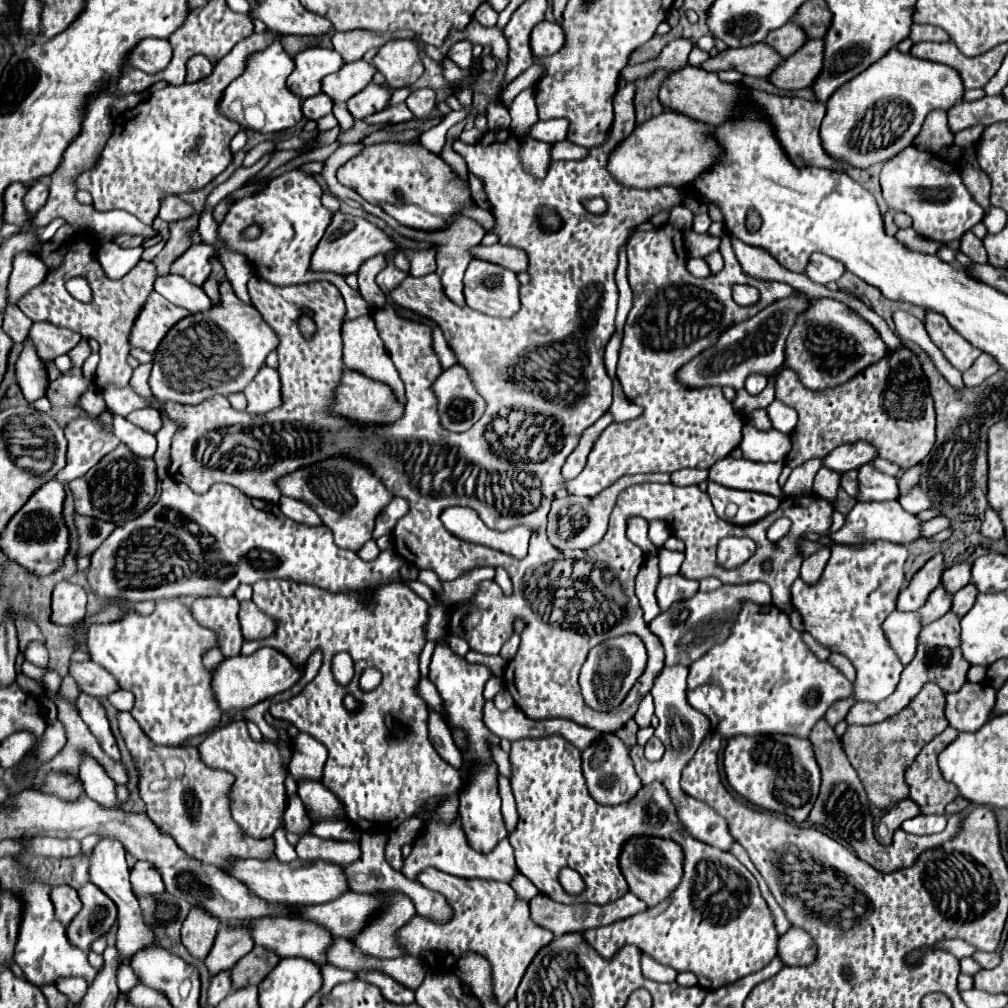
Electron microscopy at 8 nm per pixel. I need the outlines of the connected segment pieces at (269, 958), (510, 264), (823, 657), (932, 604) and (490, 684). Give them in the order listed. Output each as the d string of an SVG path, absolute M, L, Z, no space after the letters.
M253 947L251 953L239 959L231 969L231 981L235 989L243 989L243 985L259 985L277 963L279 957L273 951L265 947Z
M479 243L479 245L475 245L475 249L471 249L471 255L477 257L477 259L497 263L497 265L501 265L505 269L515 271L515 273L527 269L527 257L517 247L509 247L509 245L501 245L501 243L485 247L485 245Z
M801 633L801 637L803 637L803 641L807 643L807 647L813 651L813 655L815 655L819 661L827 661L827 657L829 657L829 649L825 649L823 645L819 645L809 633Z
M939 585L931 591L929 599L925 601L925 605L917 613L919 613L921 625L929 625L929 623L941 619L949 609L951 609L951 595L947 595L943 591L943 587Z
M491 677L487 683L485 683L485 691L483 691L483 697L487 699L487 701L491 701L499 691L503 689L503 679L499 679L499 677Z

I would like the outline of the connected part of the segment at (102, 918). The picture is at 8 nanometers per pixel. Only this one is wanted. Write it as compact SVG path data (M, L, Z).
M85 883L79 889L79 897L83 901L83 911L67 927L67 935L73 945L89 951L91 941L105 935L117 921L117 905L93 883Z

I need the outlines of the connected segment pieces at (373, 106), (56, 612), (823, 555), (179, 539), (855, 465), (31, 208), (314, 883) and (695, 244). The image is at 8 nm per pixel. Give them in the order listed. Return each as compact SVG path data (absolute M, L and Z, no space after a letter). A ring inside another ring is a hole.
M371 83L367 85L363 91L359 91L357 95L353 95L345 105L349 109L349 113L355 117L355 119L365 119L367 115L371 113L377 113L381 111L383 107L387 107L387 101L389 101L389 91Z
M61 581L53 589L53 615L51 621L59 625L79 625L85 619L85 605L87 605L87 593L79 585L71 585L67 581Z
M819 549L811 557L804 559L800 568L799 577L810 585L816 583L830 558L830 554L830 549Z
M171 477L161 483L161 497L151 505L143 515L125 521L119 525L103 543L91 553L91 565L87 569L87 581L99 601L115 603L139 603L139 601L157 601L157 599L175 599L175 597L231 597L239 585L253 585L261 579L291 579L297 583L315 585L329 593L361 593L373 595L379 587L389 583L405 583L413 593L423 597L429 603L429 625L427 639L437 641L447 635L449 611L433 605L433 591L419 581L403 581L399 569L405 565L405 559L395 549L381 551L373 561L363 561L357 553L341 549L333 543L333 533L325 525L309 527L285 517L277 503L267 503L261 499L247 497L239 489L215 483L207 493L197 495L187 489L185 483L173 481Z
M865 441L851 443L851 445L847 443L847 445L841 445L839 449L833 449L827 457L823 457L823 467L837 473L845 473L851 469L859 469L861 465L865 465L875 457L877 457L877 451L873 445Z
M39 181L39 183L31 185L29 191L27 191L27 195L25 195L25 199L23 199L25 209L27 209L29 213L37 213L37 211L45 205L47 195L49 195L49 187L47 187L45 183Z
M231 857L225 861L223 871L235 879L239 879L251 893L261 897L271 905L279 903L303 903L303 905L319 905L341 897L347 891L347 879L339 865L329 861L301 861L295 859L291 863L281 863L279 859L237 859Z
M695 231L685 233L683 241L685 241L685 249L687 249L689 257L705 257L705 255L717 251L719 243L721 243L719 237L713 237L709 233L701 235L701 233L695 233Z

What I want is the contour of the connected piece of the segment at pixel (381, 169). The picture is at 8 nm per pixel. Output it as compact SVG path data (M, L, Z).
M421 143L369 145L363 149L363 153L337 169L337 179L341 185L355 189L369 203L379 205L401 225L427 231L443 229L449 225L451 215L459 213L459 209L471 201L469 189L451 173L439 155L427 151Z

